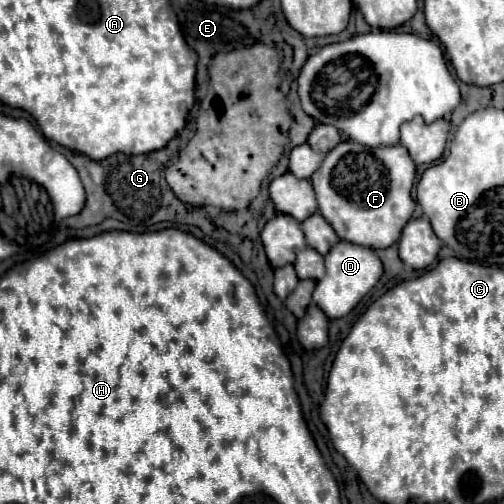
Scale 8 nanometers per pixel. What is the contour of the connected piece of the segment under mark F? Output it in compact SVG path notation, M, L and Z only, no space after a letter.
M353 140L337 144L311 176L323 218L341 240L367 248L389 248L399 240L403 224L407 224L415 210L411 198L413 180L415 164L407 148L401 144L367 148Z

